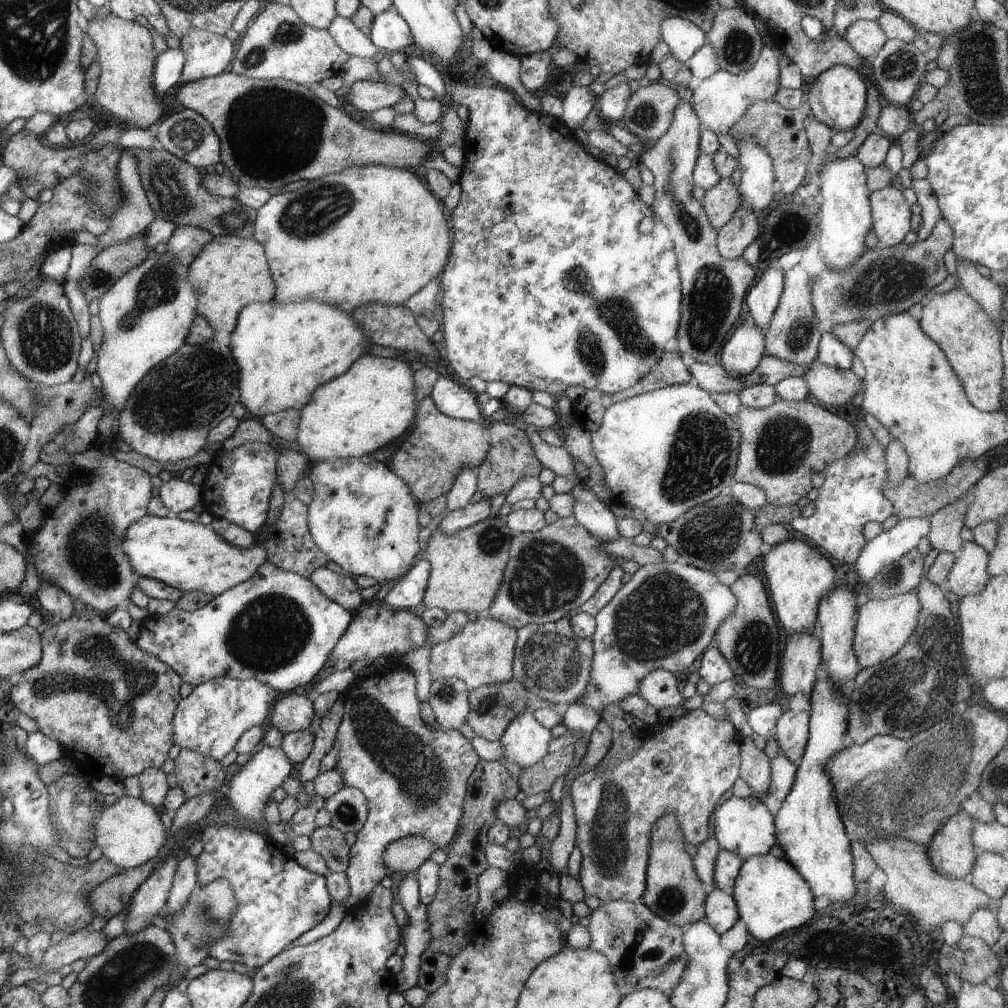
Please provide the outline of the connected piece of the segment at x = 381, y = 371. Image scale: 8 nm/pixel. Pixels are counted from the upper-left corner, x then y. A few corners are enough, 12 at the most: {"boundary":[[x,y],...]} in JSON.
{"boundary":[[363,354],[299,410],[309,464],[363,458],[413,422],[413,372]]}

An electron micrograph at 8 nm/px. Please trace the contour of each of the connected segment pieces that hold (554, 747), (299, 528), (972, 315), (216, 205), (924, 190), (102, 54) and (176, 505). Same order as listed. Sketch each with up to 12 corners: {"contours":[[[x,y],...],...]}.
{"contours":[[[581,730],[553,738],[539,762],[521,770],[527,798],[549,792],[571,766]],[[283,504],[261,546],[267,562],[309,578],[329,558],[309,536],[307,508]],[[961,288],[923,302],[919,328],[967,402],[1001,410],[1001,332]],[[121,148],[155,218],[253,240],[257,212],[211,196],[161,148]],[[913,180],[921,228],[917,238],[931,234],[941,212],[927,180]],[[93,16],[95,102],[119,126],[159,122],[149,32]],[[173,476],[157,496],[177,518],[199,504],[199,486]]]}

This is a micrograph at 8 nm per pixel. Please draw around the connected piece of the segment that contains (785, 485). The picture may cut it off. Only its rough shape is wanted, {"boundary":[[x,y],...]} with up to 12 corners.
{"boundary":[[805,398],[735,412],[733,482],[795,506],[847,454],[849,422]]}

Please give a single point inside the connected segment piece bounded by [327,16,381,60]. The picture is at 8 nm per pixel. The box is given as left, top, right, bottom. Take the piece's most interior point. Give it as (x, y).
(354, 42)

